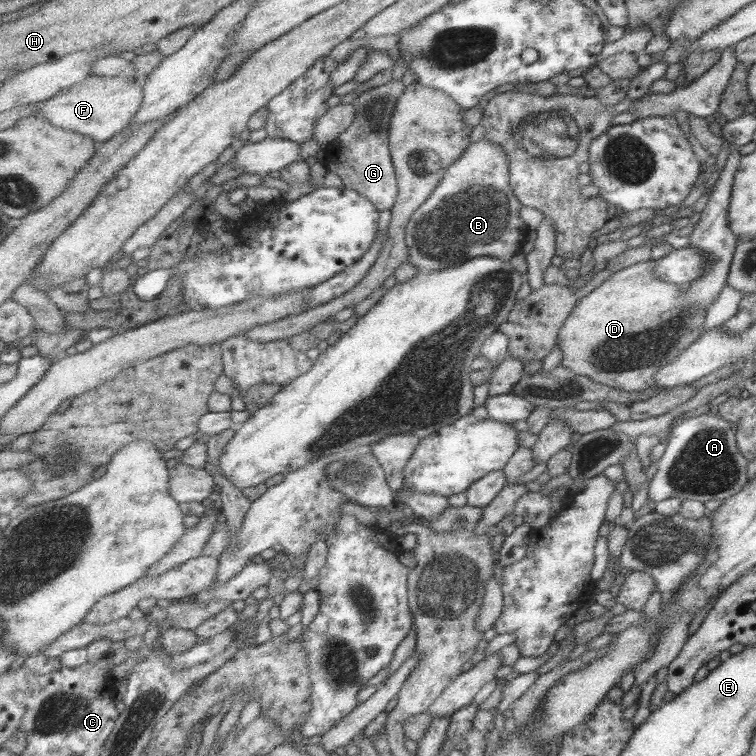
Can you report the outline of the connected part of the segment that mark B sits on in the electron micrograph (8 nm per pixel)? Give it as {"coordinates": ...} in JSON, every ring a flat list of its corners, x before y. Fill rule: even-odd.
{"coordinates":[[483,138,447,170,432,197,408,222,410,262,417,269,441,271,481,256,509,261,513,252,522,251,527,228,519,220,519,202,507,186,507,166,504,151]]}

